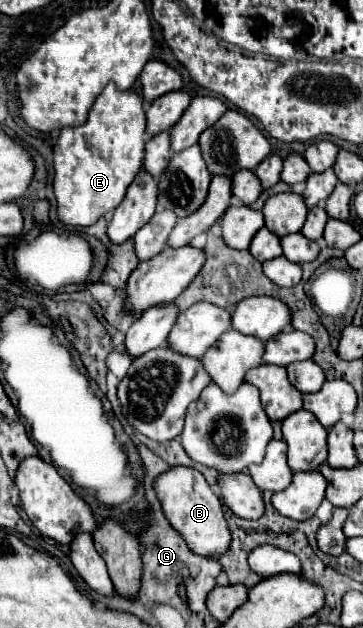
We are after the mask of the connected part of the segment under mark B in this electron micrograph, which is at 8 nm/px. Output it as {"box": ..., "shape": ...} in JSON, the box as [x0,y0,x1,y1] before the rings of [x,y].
{"box":[155,467,231,557],"shape":[[[171,467],[171,471],[163,473],[157,479],[155,489],[159,493],[157,497],[163,505],[167,519],[183,535],[191,551],[203,557],[221,555],[227,551],[227,545],[231,543],[231,535],[229,535],[227,521],[221,511],[221,501],[199,471],[191,467]]]}

